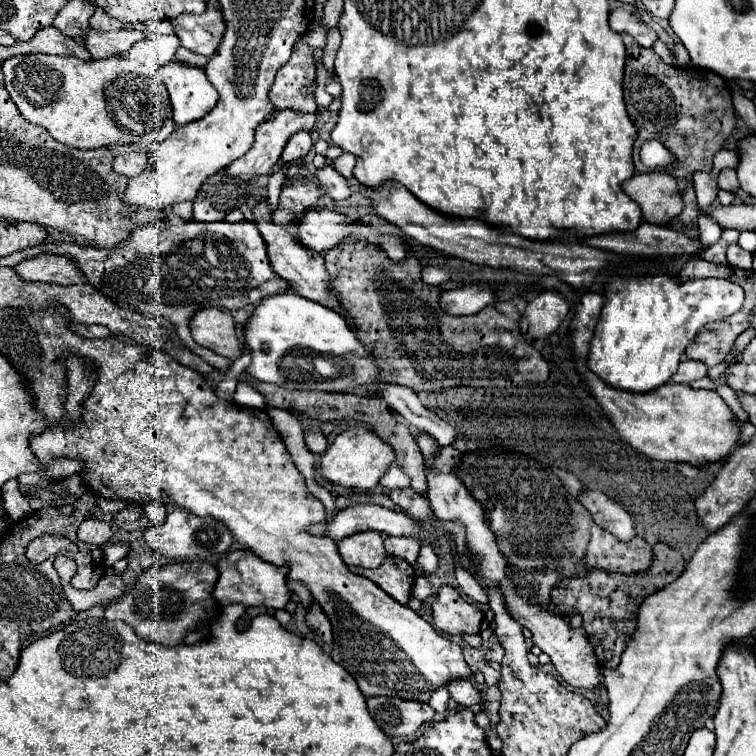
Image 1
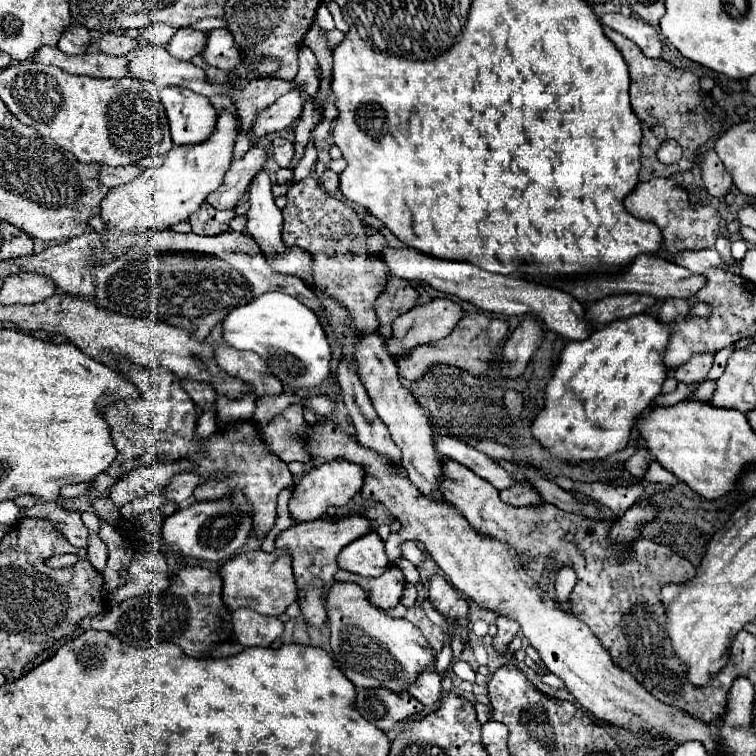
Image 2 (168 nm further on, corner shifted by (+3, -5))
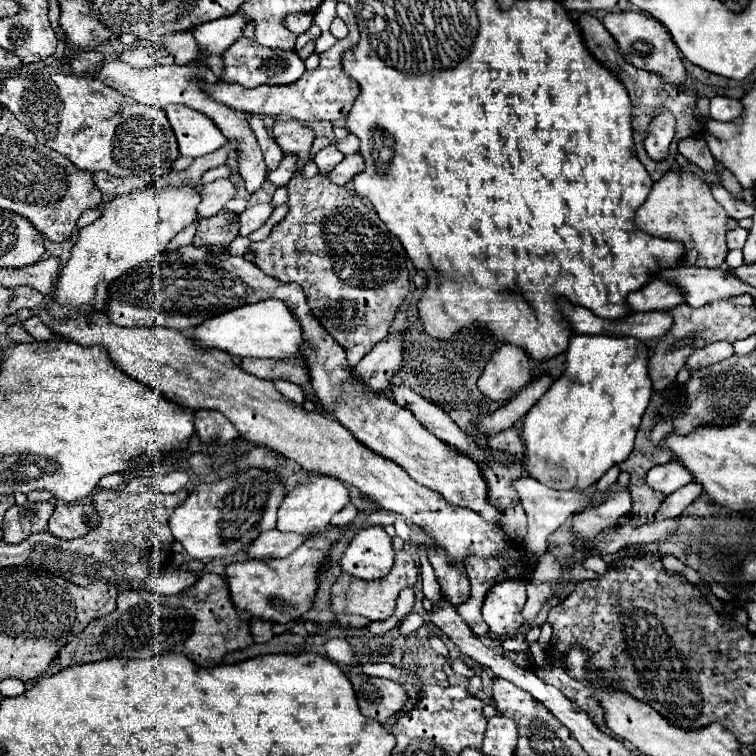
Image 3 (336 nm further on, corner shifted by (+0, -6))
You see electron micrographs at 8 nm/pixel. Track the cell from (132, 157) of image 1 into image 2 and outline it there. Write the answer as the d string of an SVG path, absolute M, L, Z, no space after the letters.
M103 165L101 173L99 173L99 181L105 187L113 189L117 185L125 185L125 183L133 181L139 175L141 175L141 169L137 165L129 165L129 167L107 167L107 165Z

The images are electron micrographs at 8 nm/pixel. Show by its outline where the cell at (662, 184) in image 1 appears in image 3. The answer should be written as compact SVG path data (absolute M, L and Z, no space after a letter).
M666 172L664 178L654 182L652 192L636 210L636 226L646 234L680 242L686 248L682 258L684 266L720 268L728 254L726 232L736 228L738 222L714 200L710 186L704 180L686 172Z

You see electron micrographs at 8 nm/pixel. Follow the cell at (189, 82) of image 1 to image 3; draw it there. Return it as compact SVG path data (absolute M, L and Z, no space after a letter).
M170 104L166 114L182 156L198 158L218 150L226 142L224 134L220 134L218 126L206 114L200 114L182 104Z

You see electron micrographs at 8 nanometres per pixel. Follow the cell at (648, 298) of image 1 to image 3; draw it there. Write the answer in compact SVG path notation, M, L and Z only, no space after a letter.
M570 336L566 350L566 370L546 390L546 394L532 406L524 418L522 440L526 446L526 472L538 482L556 490L588 488L600 480L608 468L628 458L634 448L634 438L640 428L642 416L654 394L648 376L650 348L646 342L630 336Z

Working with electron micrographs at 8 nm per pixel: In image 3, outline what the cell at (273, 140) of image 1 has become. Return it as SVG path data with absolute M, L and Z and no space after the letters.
M220 178L216 182L202 186L202 202L198 206L198 216L210 218L218 214L226 206L228 200L232 200L238 192L238 186L230 178Z

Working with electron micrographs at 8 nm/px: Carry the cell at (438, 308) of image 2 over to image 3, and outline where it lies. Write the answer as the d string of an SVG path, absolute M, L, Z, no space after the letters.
M392 332L382 342L378 342L368 356L364 356L354 374L360 374L372 390L386 390L392 376L402 368L404 362L404 336L406 332Z

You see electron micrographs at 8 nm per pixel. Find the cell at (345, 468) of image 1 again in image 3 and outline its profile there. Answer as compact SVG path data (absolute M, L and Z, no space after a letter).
M326 474L310 476L306 482L298 484L282 500L282 504L278 508L276 528L280 528L282 532L296 532L296 534L322 532L330 524L330 518L336 512L340 512L348 502L350 502L350 492L348 492L348 488L344 488L344 482L342 480L338 480L334 476L326 476Z

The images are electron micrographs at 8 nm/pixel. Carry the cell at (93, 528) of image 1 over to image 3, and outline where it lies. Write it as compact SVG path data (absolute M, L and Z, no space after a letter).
M56 504L48 520L48 532L62 540L80 538L96 526L98 520L92 504Z

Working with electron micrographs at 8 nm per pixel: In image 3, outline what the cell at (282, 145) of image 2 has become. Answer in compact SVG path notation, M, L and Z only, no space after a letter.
M256 126L256 128L252 128L252 132L256 134L258 144L260 144L262 152L264 152L264 160L266 160L268 170L274 170L274 168L282 162L284 152L282 152L282 150L280 150L280 146L278 146L270 136L268 136L268 132L266 132L266 128L264 128L264 126Z

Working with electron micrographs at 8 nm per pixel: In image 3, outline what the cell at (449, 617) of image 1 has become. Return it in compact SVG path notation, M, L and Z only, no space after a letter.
M430 550L428 558L430 558L430 564L436 572L436 578L438 578L438 584L442 588L444 598L452 606L460 606L462 602L466 602L470 598L470 580L468 580L468 576L458 566L454 566L452 560L444 554L438 554L438 552Z

